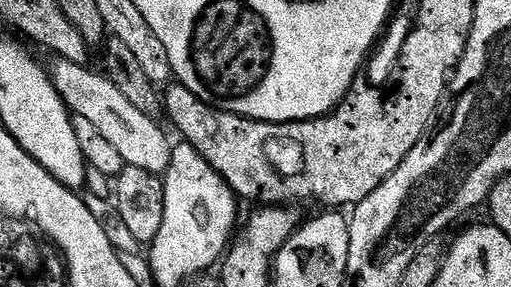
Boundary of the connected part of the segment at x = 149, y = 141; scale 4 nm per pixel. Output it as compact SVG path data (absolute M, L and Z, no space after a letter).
M55 59L52 62L52 65L49 65L51 82L57 87L61 99L67 104L72 114L82 115L84 119L89 119L89 123L93 123L93 127L101 131L102 137L120 153L124 165L142 167L145 171L160 175L170 170L173 164L171 141L167 138L166 131L159 126L160 122L156 118L145 115L145 111L137 111L137 107L133 107L133 103L129 103L129 99L125 99L125 95L121 95L121 91L117 91L117 87L113 87L111 80L102 72L94 73L87 65L69 63L62 59Z

